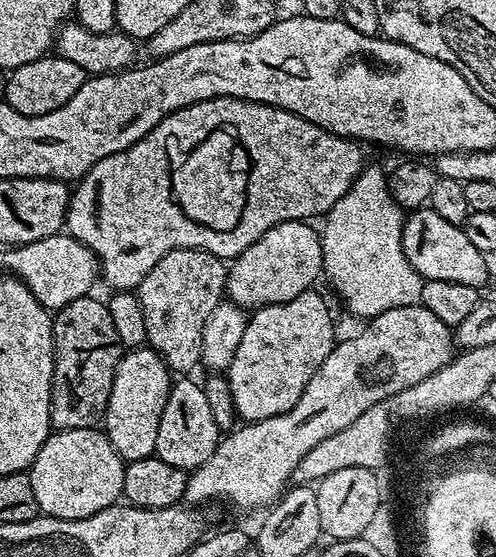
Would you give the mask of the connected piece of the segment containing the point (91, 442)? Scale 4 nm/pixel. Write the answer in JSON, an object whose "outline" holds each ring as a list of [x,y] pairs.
{"outline":[[[99,429],[49,433],[30,467],[41,515],[78,520],[117,505],[124,492],[125,465],[124,459],[110,444],[108,435]]]}

